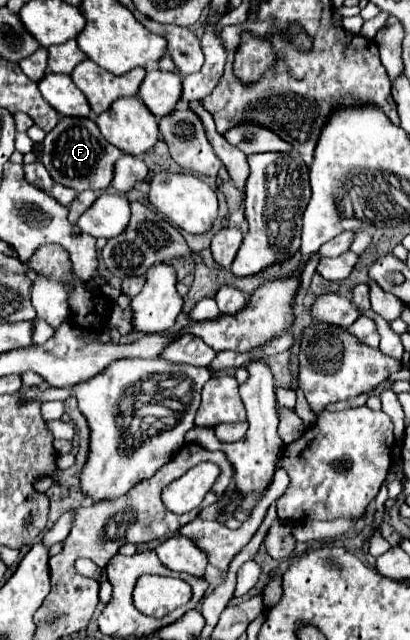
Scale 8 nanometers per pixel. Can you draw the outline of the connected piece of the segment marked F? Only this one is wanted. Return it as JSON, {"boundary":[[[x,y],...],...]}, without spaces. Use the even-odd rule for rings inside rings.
{"boundary":[[[61,117],[57,127],[47,133],[41,151],[41,163],[49,171],[55,183],[67,185],[75,191],[101,191],[111,185],[115,161],[119,159],[121,151],[113,147],[97,129],[91,119],[77,119],[77,117]]]}

